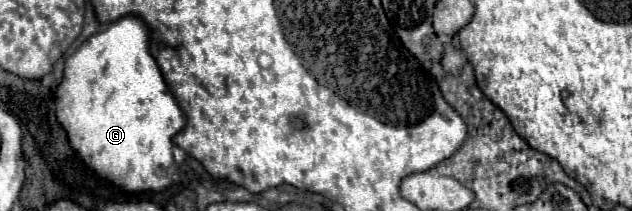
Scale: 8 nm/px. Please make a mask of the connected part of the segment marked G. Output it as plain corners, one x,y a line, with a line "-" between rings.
124,16
106,30
90,36
68,60
60,86
56,90
56,118
68,134
68,142
78,158
127,194
142,194
166,188
174,174
172,136
184,128
184,114
168,92
162,72
148,52
148,30
136,16

